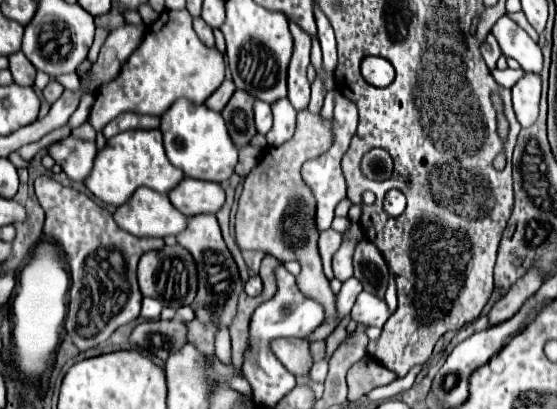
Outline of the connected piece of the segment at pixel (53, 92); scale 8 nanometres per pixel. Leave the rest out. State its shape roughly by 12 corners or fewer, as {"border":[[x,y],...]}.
{"border":[[50,80],[42,92],[48,104],[62,96],[64,86]]}

